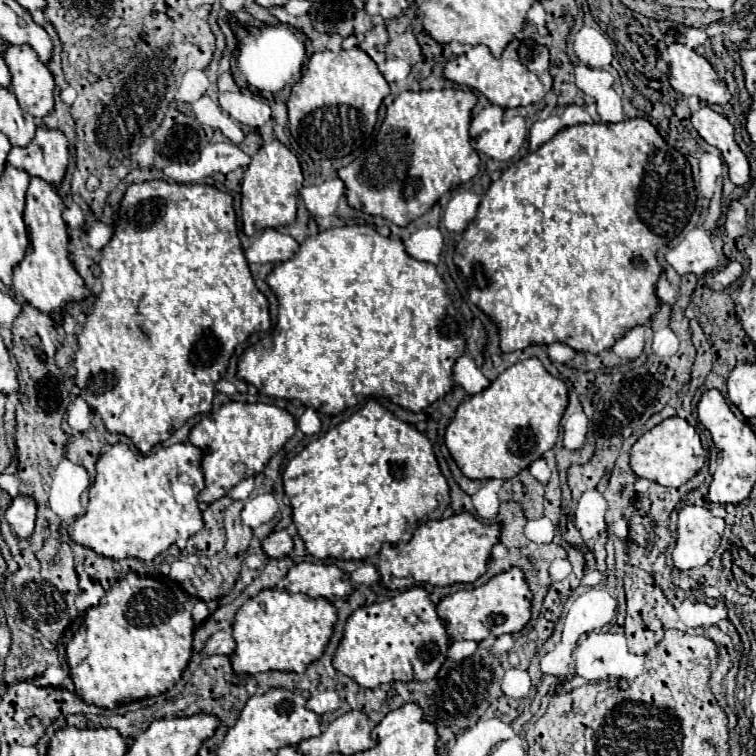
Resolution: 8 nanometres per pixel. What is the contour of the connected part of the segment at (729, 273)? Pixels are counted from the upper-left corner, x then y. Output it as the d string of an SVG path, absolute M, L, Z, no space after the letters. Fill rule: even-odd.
M729 262L725 268L721 268L715 276L709 278L709 288L711 290L725 290L731 282L735 282L741 276L743 268L739 262Z

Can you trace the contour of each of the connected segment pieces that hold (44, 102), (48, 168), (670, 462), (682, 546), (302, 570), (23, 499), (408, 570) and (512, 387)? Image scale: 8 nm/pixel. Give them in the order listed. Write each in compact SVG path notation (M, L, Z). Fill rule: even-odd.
M5 44L5 64L11 72L11 86L19 106L35 118L43 118L53 110L53 76L49 68L37 60L37 52L29 46Z
M37 126L35 138L29 146L13 146L7 162L15 168L23 168L31 176L39 176L51 184L59 184L69 164L67 138L57 128Z
M667 418L649 432L645 432L631 448L631 470L649 482L657 482L661 486L679 488L681 484L689 482L703 466L705 450L701 446L699 434L693 426L687 424L683 418Z
M685 506L677 522L677 544L673 550L675 566L679 570L691 570L707 564L719 548L723 530L723 518L715 518L703 506Z
M301 562L287 572L287 592L307 594L309 598L345 598L351 594L349 576L337 566Z
M17 494L5 510L5 520L9 522L11 528L17 530L19 538L29 538L35 526L35 512L37 512L37 504L33 496Z
M469 512L453 514L443 520L429 520L421 524L407 544L389 546L383 544L379 552L377 570L381 584L387 590L405 590L419 584L431 586L453 586L471 584L485 574L487 560L493 544L499 540L497 524L481 524Z
M527 358L499 374L487 390L459 404L455 418L447 426L445 444L467 478L507 480L555 446L565 408L567 388L563 380L553 378L537 358ZM519 432L533 434L533 444L515 444Z

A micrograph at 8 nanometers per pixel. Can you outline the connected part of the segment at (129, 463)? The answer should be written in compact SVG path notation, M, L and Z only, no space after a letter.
M117 442L99 456L95 472L95 482L89 488L87 512L67 526L67 534L75 544L91 548L95 554L111 560L139 558L143 562L151 562L155 556L175 544L177 538L187 540L203 528L203 518L197 502L197 494L205 486L201 472L201 450L191 442L173 444L147 456L135 454L127 444Z

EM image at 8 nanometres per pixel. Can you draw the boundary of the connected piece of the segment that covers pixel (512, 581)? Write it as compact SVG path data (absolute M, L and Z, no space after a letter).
M519 568L493 576L487 584L473 590L459 590L437 604L437 614L443 620L449 640L475 640L497 638L501 634L519 632L531 618L531 590Z

